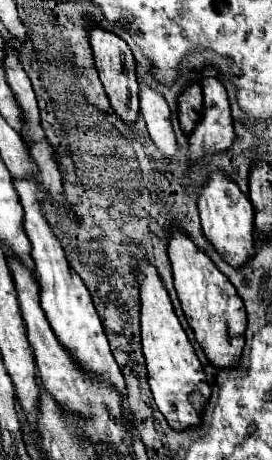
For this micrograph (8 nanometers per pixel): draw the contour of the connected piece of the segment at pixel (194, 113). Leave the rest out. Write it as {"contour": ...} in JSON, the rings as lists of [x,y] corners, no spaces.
{"contour":[[[193,84],[179,98],[179,122],[181,122],[181,130],[187,136],[199,124],[201,112],[203,112],[203,92],[199,84]]]}

